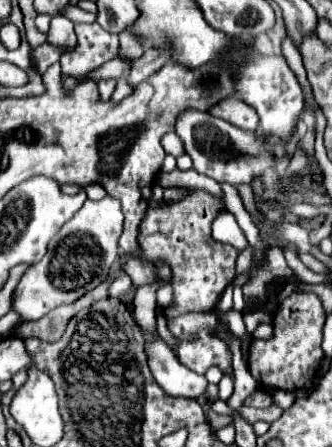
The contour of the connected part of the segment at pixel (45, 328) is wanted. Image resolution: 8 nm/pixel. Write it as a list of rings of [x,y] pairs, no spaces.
[[[109,280],[103,282],[101,286],[97,286],[93,292],[89,292],[87,296],[83,296],[81,300],[73,302],[73,304],[67,304],[67,306],[59,306],[55,310],[51,310],[47,316],[35,320],[35,322],[25,322],[21,326],[21,338],[29,338],[29,336],[37,336],[41,340],[47,340],[47,342],[55,342],[61,338],[61,334],[65,332],[65,326],[67,322],[83,308],[85,302],[91,302],[95,298],[101,298],[101,296],[107,296],[107,286],[109,286]]]

